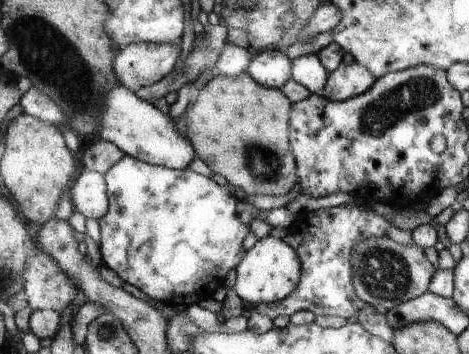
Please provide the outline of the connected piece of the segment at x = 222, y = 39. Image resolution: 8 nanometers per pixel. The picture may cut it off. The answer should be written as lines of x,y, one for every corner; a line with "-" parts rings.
221,17
219,25
211,25
207,31
203,30
203,34
195,33
191,52
189,52
186,60
184,60
181,69
173,70
172,72
169,72
165,78
161,78
159,82
141,88
136,92
136,95
139,96
141,100
154,104
156,100
167,96
169,92
177,92
178,90
181,90
185,84
194,84
195,80
199,78
199,74
201,74
203,68
215,67
217,60
219,60
219,56
221,56
221,48
225,46
226,41
228,41
229,44
235,44
239,47
250,48
248,32
244,29
237,29
226,25
224,19

